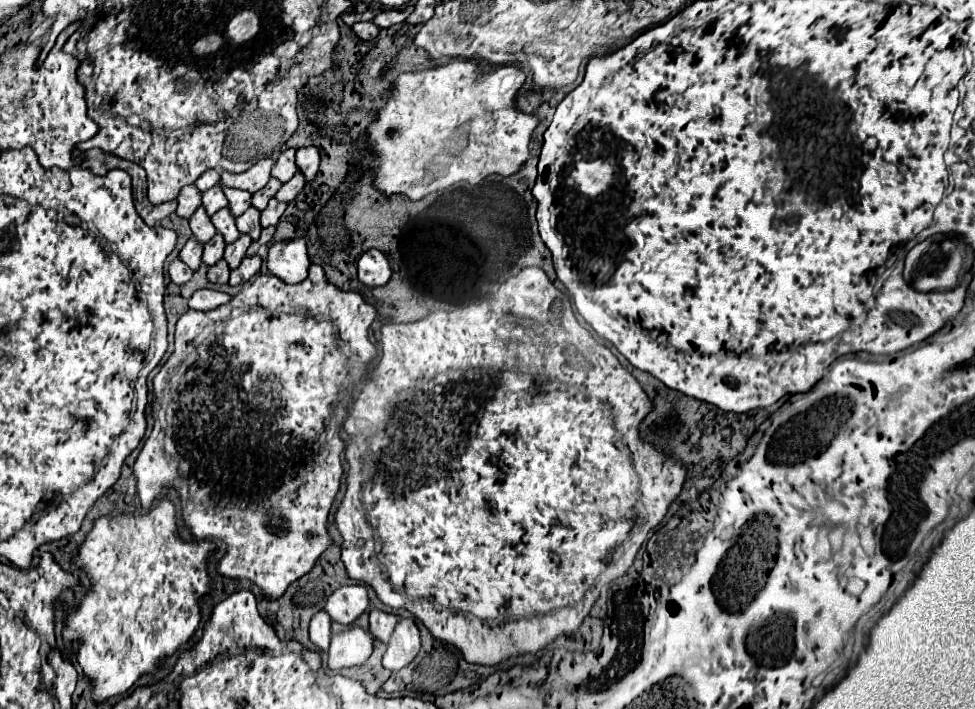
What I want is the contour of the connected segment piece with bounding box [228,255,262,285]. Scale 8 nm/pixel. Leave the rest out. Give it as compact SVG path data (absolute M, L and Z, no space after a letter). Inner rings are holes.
M260 255L244 257L244 259L242 259L242 263L240 263L240 267L232 271L232 275L230 275L230 281L228 281L228 283L230 283L230 285L238 285L238 283L246 283L246 281L250 281L254 275L258 275L260 265L262 265Z

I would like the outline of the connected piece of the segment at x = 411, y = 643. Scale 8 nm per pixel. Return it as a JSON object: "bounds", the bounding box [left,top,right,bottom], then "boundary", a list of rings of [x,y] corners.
{"bounds":[382,619,420,671],"boundary":[[[402,619],[388,643],[388,651],[384,655],[382,665],[390,671],[398,671],[414,661],[420,651],[420,629],[414,619]]]}

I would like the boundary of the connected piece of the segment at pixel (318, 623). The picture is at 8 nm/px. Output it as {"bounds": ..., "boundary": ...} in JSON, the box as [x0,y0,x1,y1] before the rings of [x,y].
{"bounds":[310,609,332,651],"boundary":[[[324,609],[318,611],[310,621],[310,639],[320,651],[328,651],[330,635],[332,635],[330,633],[330,625],[332,625],[332,619]]]}

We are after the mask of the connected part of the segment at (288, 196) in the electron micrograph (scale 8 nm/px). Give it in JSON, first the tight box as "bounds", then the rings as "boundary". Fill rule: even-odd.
{"bounds":[276,171,306,203],"boundary":[[[298,171],[288,183],[284,183],[284,185],[280,187],[280,191],[276,193],[276,199],[290,203],[290,201],[296,199],[296,195],[304,189],[304,185],[306,185],[306,177],[304,177],[302,171]]]}

